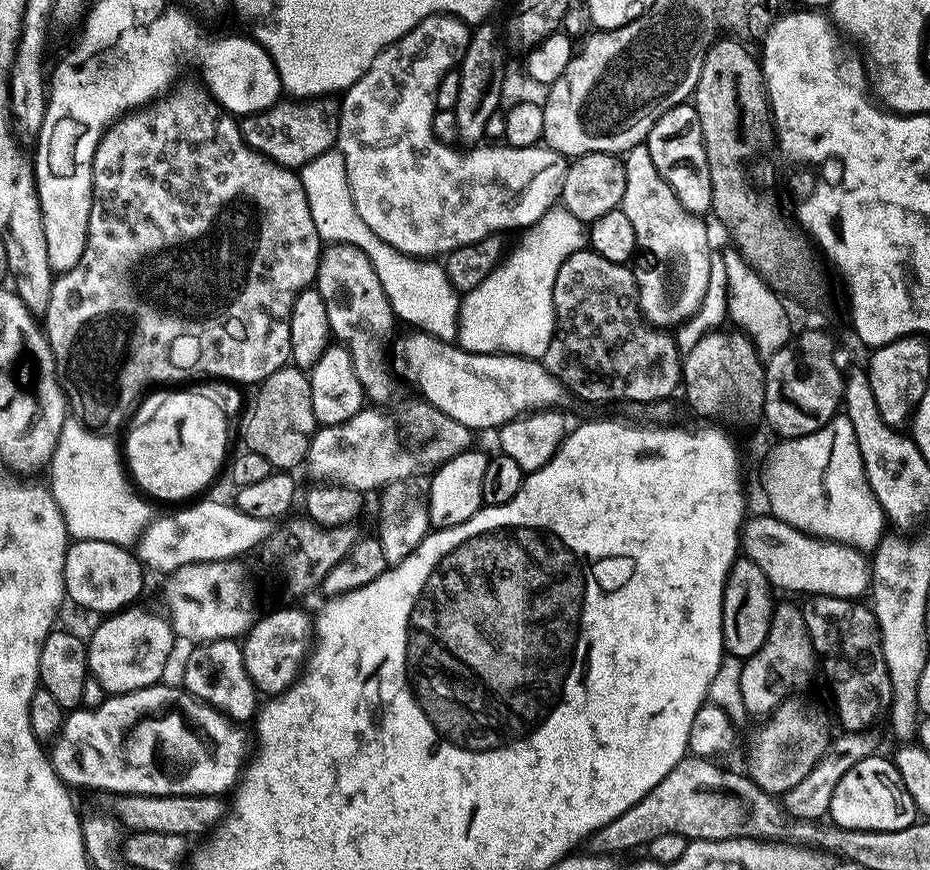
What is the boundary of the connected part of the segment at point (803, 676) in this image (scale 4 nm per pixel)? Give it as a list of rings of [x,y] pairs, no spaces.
[[[777,603],[772,610],[766,642],[743,661],[740,689],[749,715],[765,717],[777,705],[793,695],[792,690],[807,682],[818,668],[818,657],[812,649],[812,639],[806,630],[804,609],[797,604]]]

